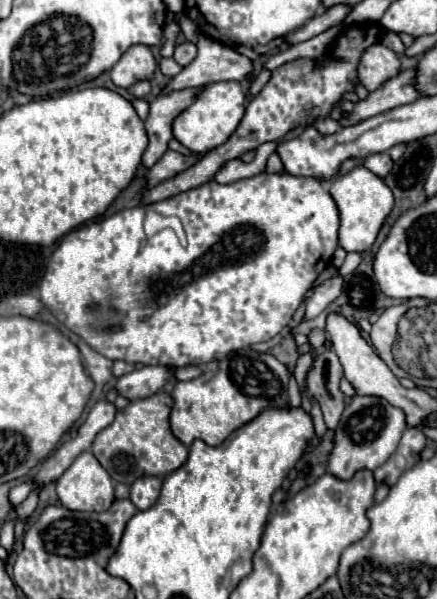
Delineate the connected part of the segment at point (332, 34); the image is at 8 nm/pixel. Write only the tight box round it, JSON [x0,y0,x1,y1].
[263,27,339,71]

